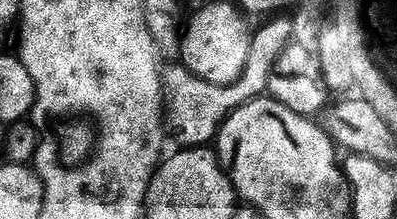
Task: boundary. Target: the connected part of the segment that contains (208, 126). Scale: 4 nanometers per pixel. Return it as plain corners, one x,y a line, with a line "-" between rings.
275,16
260,29
254,31
251,38
249,58
241,76
231,83
207,81
198,76
186,65
177,62
164,71
163,98
164,121
168,129
175,132
179,144
184,147
199,146
210,143
219,129
223,119
235,107
262,95
268,84
269,72
274,70
277,60
284,48
290,45
295,26
287,16

